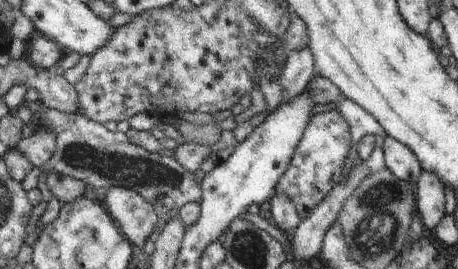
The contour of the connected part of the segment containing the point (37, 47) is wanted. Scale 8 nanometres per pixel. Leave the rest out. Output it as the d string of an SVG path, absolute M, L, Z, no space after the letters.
M36 33L28 40L24 56L34 68L51 71L60 65L65 53L54 40Z

